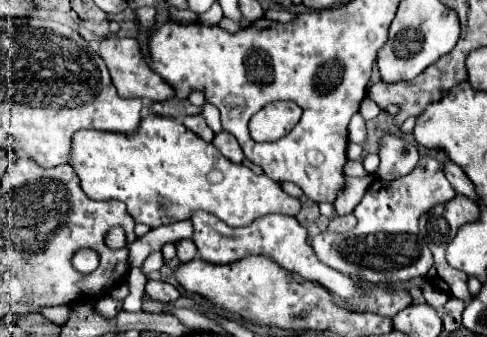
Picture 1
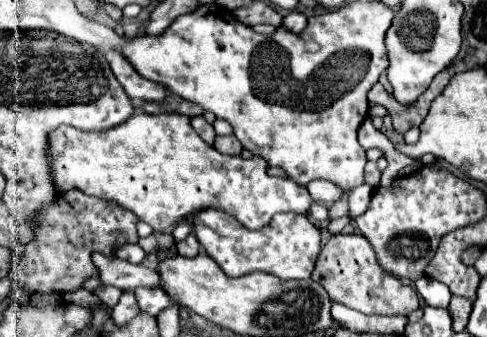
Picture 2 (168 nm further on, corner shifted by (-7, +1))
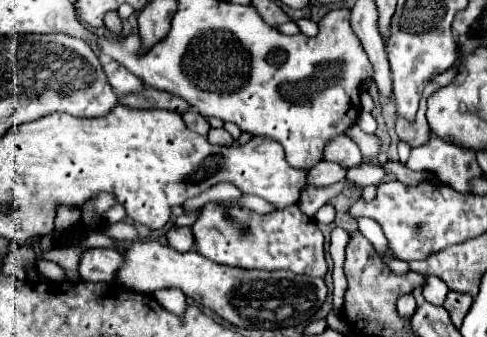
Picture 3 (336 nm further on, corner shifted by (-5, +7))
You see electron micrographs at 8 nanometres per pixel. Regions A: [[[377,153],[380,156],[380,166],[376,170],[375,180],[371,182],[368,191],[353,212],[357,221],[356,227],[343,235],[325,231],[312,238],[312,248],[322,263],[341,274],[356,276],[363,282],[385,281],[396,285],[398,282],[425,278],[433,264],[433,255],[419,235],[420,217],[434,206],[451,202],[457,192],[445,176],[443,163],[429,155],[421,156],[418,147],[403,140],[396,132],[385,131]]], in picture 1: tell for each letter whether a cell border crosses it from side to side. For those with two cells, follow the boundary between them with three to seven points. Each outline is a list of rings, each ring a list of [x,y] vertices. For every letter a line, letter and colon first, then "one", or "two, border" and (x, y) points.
A: two, border (421, 156), (413, 168), (404, 175), (390, 180), (376, 176)

